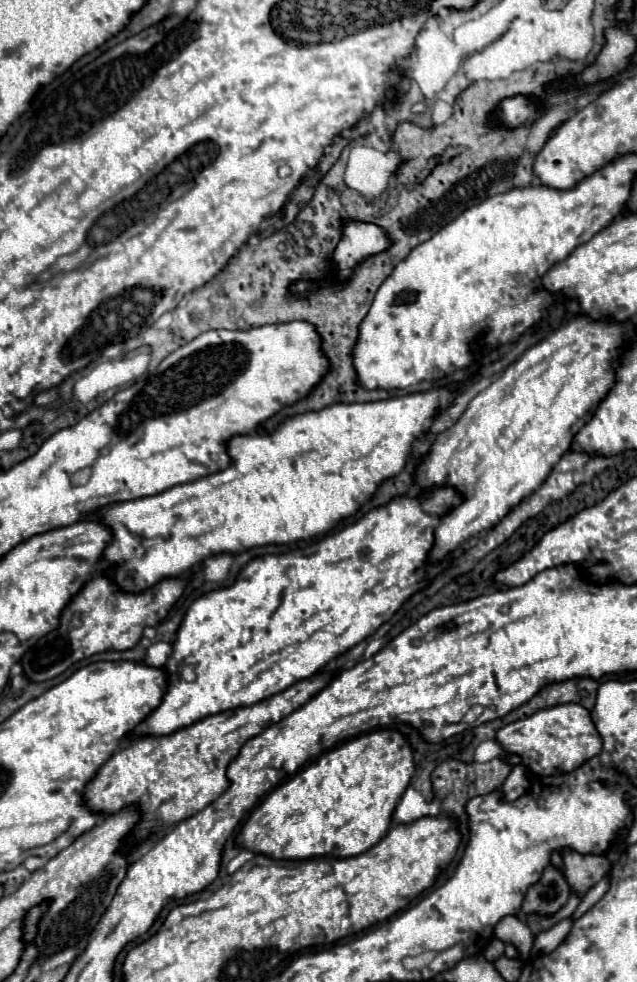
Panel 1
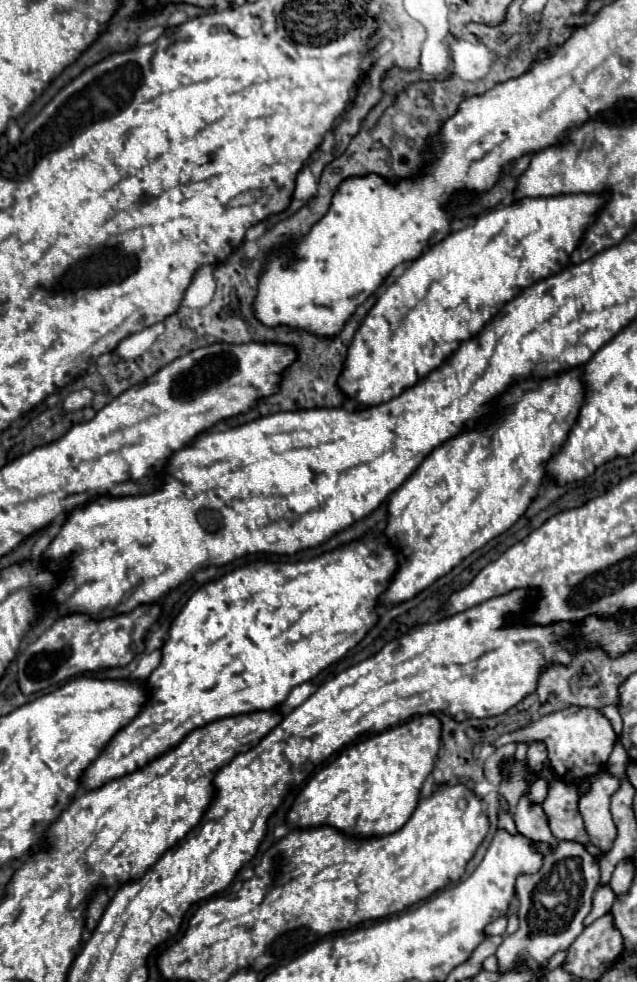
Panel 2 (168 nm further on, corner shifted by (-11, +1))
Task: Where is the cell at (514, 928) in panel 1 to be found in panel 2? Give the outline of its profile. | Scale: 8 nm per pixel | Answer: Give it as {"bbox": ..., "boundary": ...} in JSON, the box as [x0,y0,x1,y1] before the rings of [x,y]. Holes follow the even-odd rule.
{"bbox":[486,916,508,936],"boundary":[[[506,916],[498,918],[496,922],[492,922],[492,924],[486,926],[486,934],[488,934],[488,936],[502,936],[502,934],[506,932],[506,922],[508,922]]]}

